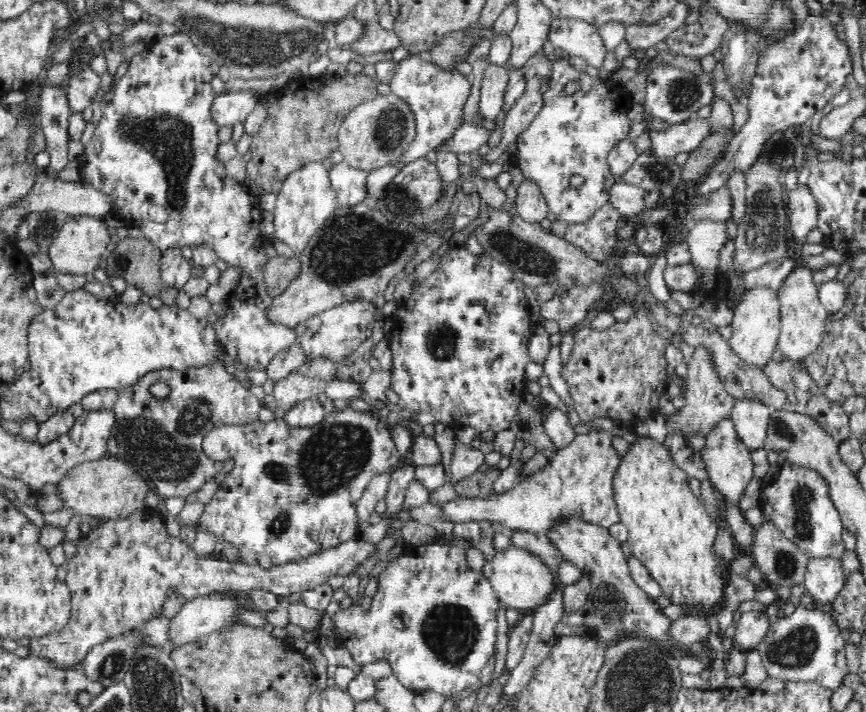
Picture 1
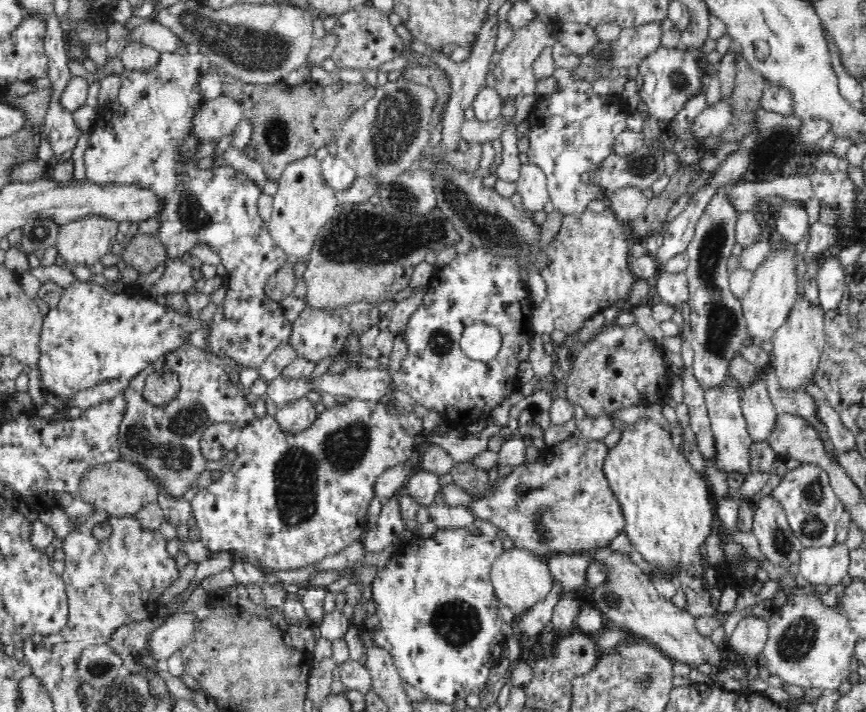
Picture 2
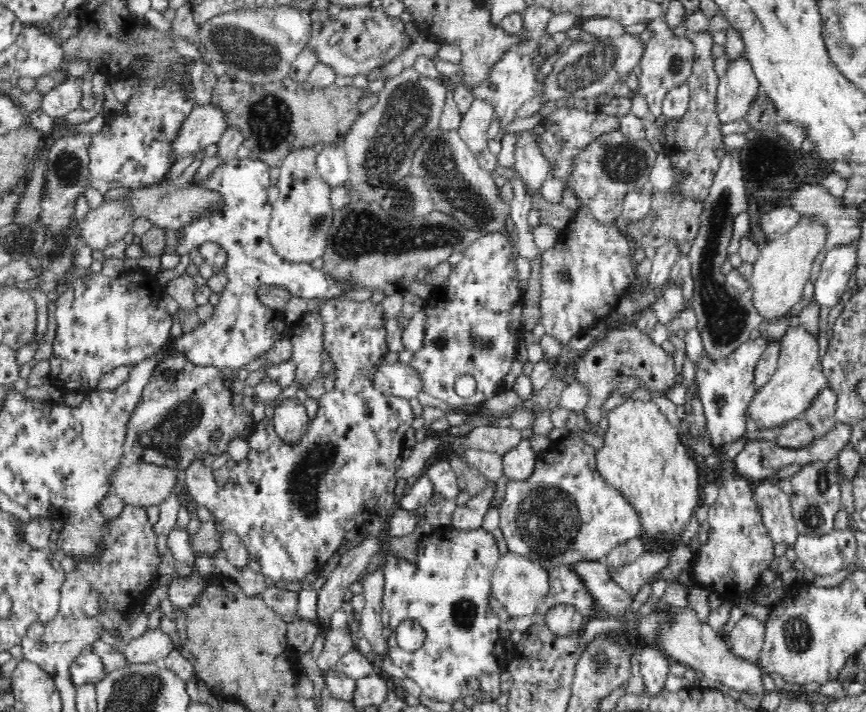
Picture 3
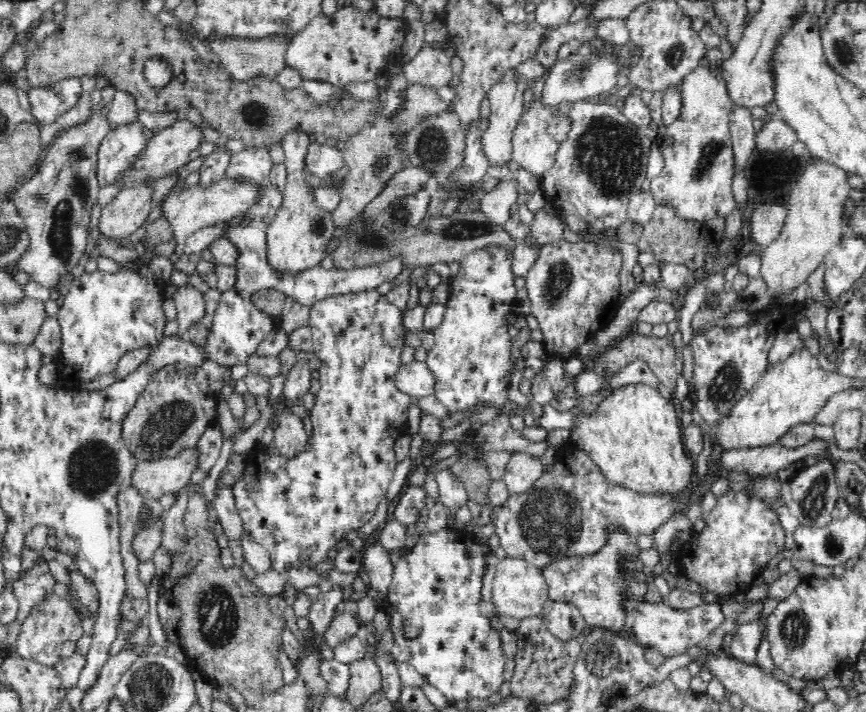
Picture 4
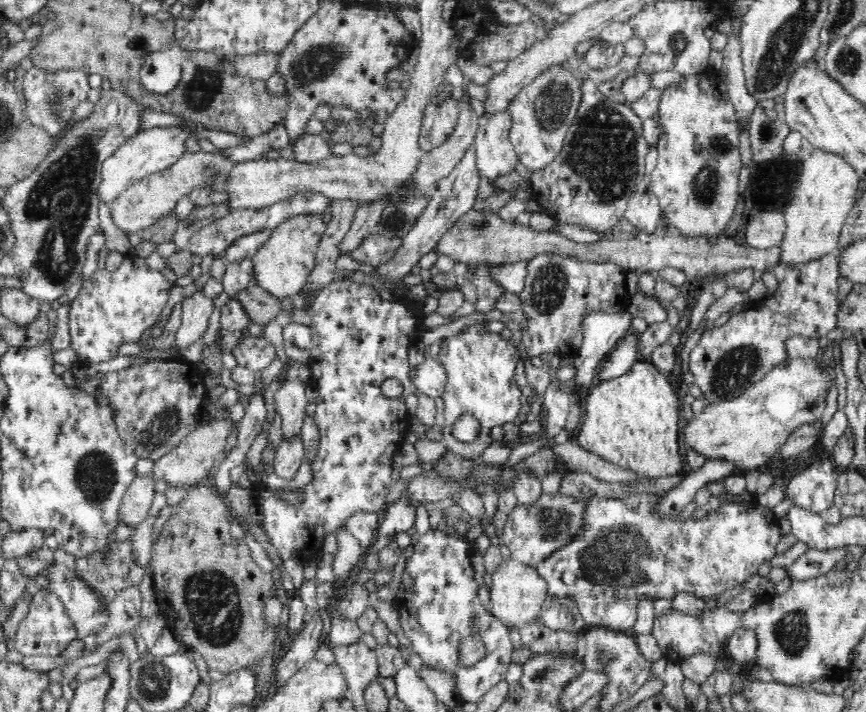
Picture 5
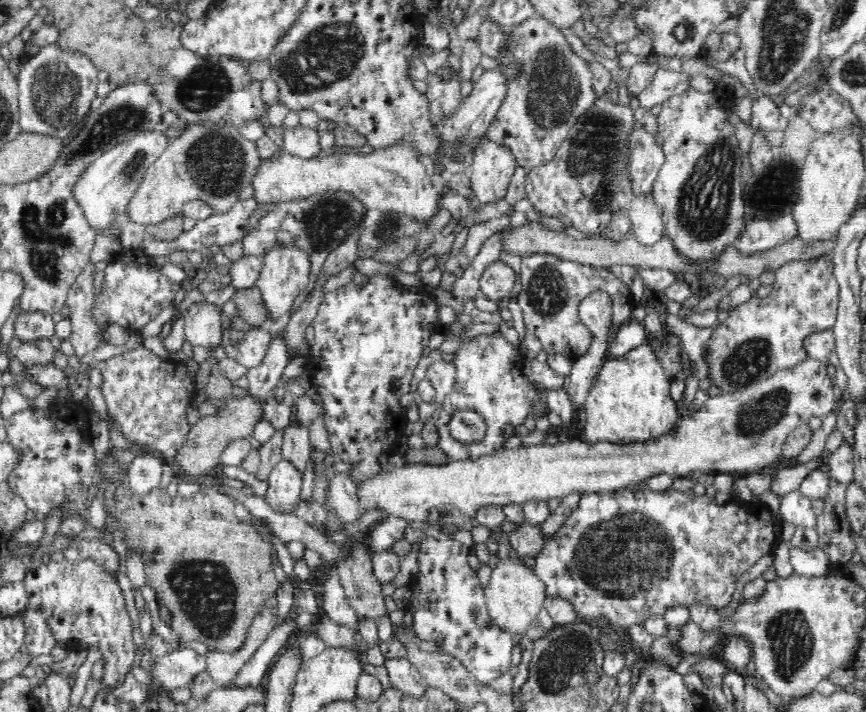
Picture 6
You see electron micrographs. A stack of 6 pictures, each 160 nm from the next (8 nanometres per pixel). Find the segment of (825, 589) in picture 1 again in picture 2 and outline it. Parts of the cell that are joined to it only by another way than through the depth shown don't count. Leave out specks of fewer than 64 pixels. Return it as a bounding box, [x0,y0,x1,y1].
[799,542,849,585]

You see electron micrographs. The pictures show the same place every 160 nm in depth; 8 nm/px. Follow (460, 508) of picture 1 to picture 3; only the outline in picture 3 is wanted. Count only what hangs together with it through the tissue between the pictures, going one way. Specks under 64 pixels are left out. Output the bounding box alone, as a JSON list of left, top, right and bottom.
[498,436,645,569]

